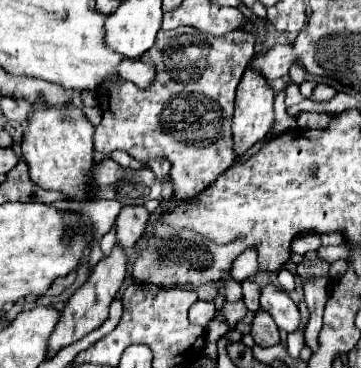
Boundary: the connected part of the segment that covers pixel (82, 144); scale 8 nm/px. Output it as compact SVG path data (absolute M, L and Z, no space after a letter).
M69 103L69 109L53 109L51 105L33 105L33 113L25 123L23 141L21 141L23 157L29 165L31 179L45 189L63 191L71 199L85 199L87 185L91 179L91 165L93 165L93 133L95 133L95 127L87 119L87 115L73 103Z

